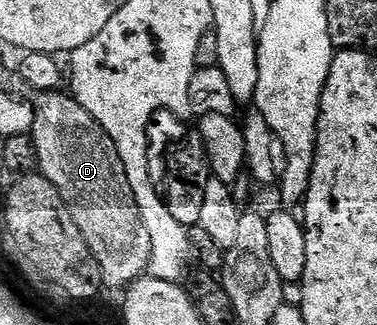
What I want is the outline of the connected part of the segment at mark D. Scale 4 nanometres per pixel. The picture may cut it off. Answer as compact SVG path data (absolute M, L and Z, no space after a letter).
M44 92L39 98L41 106L35 107L36 115L30 131L39 173L49 178L54 188L58 188L74 224L78 224L78 232L82 232L90 252L94 252L94 260L98 260L104 286L127 287L147 271L150 235L146 232L146 224L142 224L134 192L126 180L126 170L122 168L122 160L118 156L118 148L107 132L96 123L94 116L79 106L75 98L64 92Z

